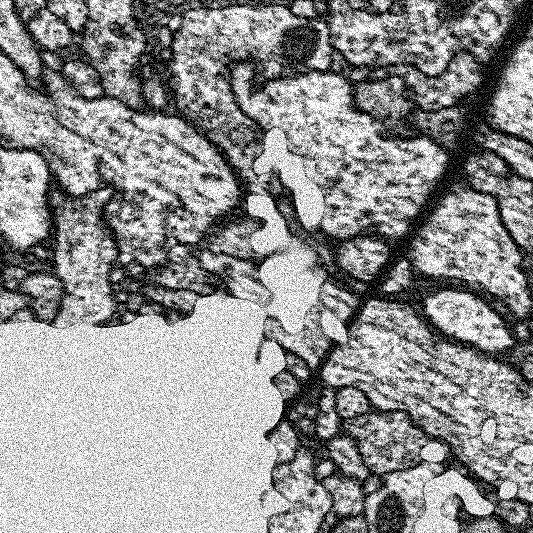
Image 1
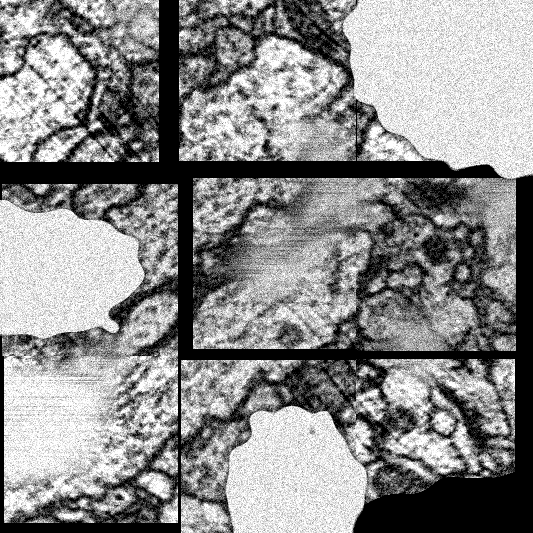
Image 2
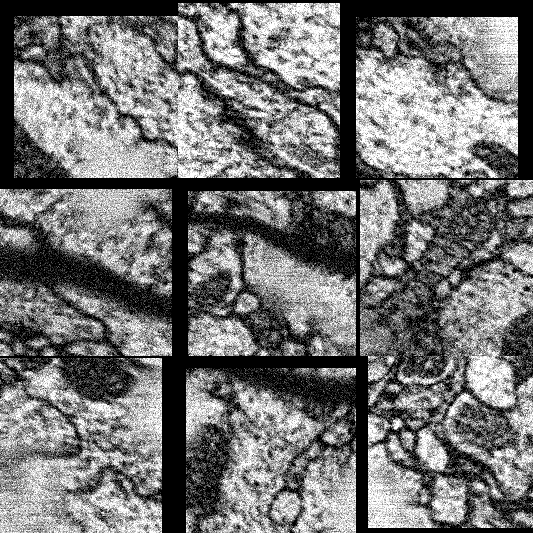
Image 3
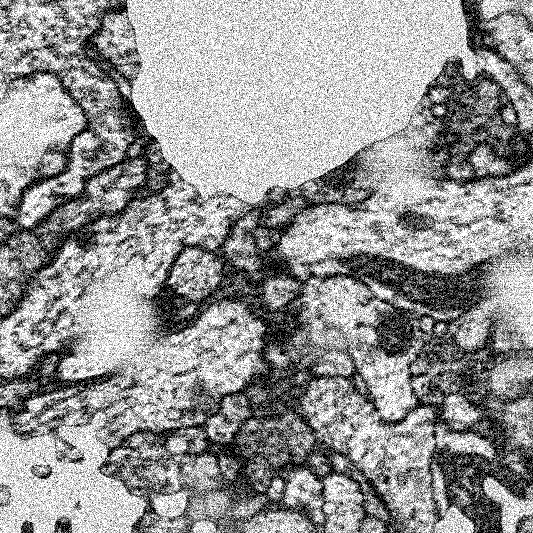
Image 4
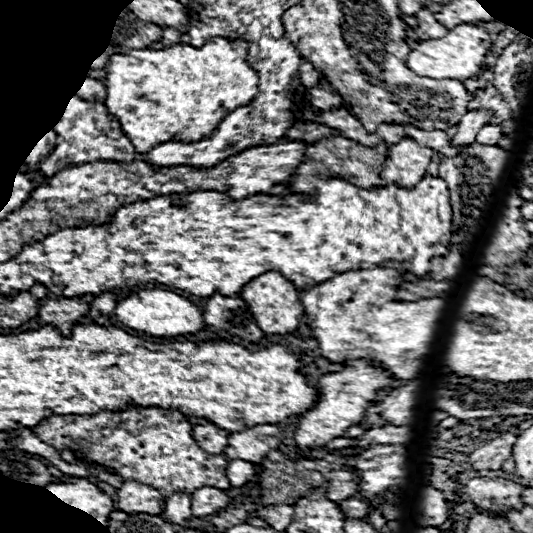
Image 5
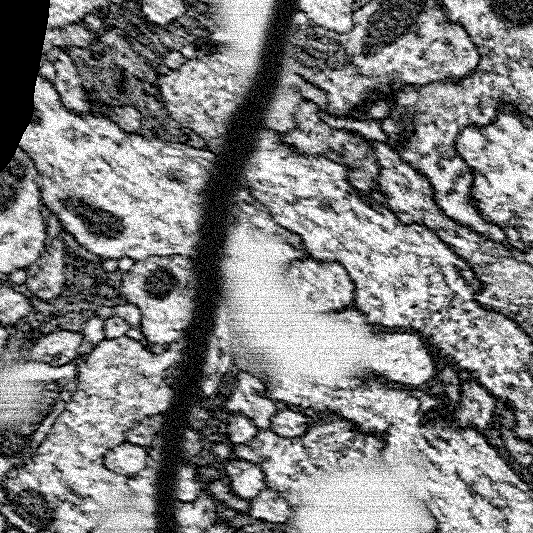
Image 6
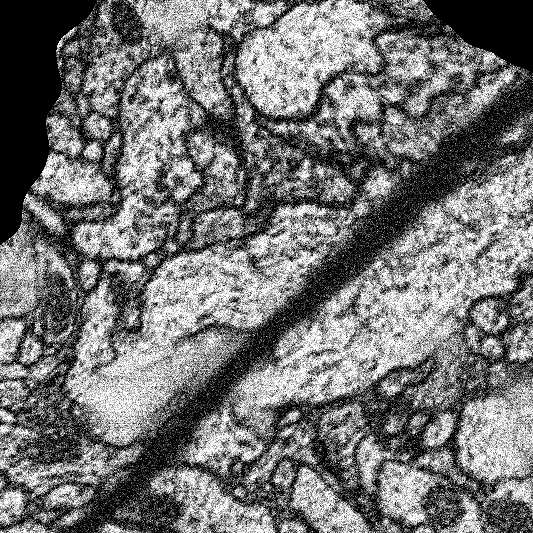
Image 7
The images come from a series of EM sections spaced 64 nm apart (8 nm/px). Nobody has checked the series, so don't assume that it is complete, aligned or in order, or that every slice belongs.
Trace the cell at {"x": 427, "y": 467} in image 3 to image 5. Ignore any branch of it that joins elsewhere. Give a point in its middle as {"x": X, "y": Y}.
{"x": 474, "y": 120}

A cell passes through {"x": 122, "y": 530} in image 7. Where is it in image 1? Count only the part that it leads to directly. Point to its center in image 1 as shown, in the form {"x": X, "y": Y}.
{"x": 10, "y": 189}

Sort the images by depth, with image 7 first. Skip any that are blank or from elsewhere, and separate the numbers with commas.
7, 1, 2, 4, 5, 6, 3

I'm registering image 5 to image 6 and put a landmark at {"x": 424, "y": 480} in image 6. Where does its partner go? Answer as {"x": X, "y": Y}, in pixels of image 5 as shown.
{"x": 65, "y": 398}

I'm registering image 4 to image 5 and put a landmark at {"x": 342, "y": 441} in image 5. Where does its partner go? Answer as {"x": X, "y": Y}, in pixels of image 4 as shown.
{"x": 288, "y": 383}

